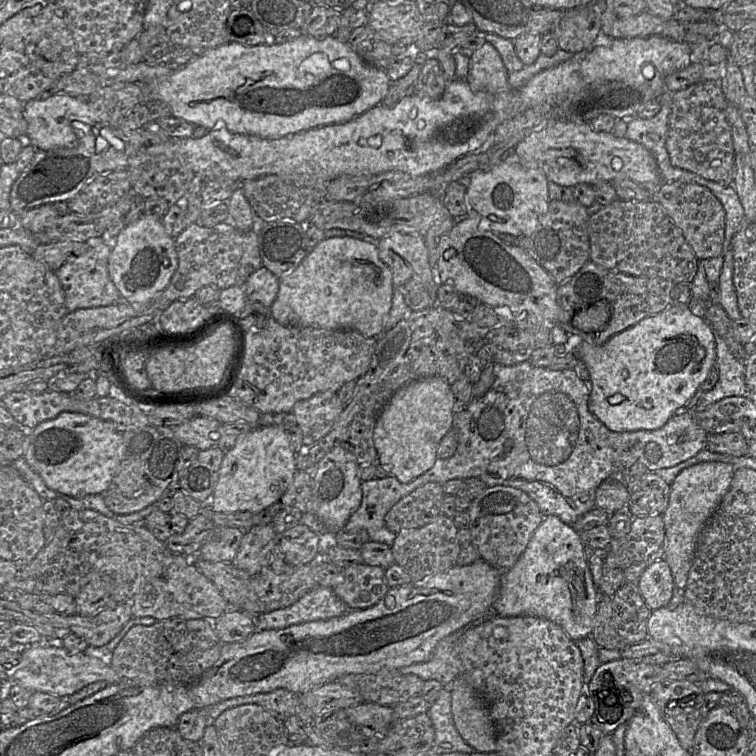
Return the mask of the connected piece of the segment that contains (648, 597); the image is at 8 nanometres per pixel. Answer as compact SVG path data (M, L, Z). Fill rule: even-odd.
M663 558L647 567L637 586L646 605L652 611L667 607L673 597L675 584L666 560Z

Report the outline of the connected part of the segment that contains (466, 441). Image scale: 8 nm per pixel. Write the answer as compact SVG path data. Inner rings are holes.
M713 333L715 364L719 370L717 383L700 397L695 407L684 408L673 415L663 427L651 431L617 433L609 430L590 411L589 382L582 380L574 369L552 370L549 367L535 366L529 361L511 366L494 364L495 381L492 387L483 396L473 398L464 411L454 414L453 428L458 441L454 455L449 458L438 457L430 470L409 483L402 483L394 476L362 481L361 504L341 531L364 529L371 541L385 543L391 547L397 534L386 527L385 516L400 499L429 482L444 484L452 479L473 477L481 479L487 487L503 485L520 489L537 503L544 517L554 515L569 525L574 524L580 516L595 507L596 490L603 481L611 476L620 476L621 472L636 462L644 464L648 471L656 472L696 456L706 449L708 436L698 424L696 414L726 397L750 397L745 384L744 362L735 357L719 334Z

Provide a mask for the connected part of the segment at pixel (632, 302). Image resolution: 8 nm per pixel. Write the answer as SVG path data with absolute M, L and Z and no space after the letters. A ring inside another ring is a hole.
M588 261L572 278L559 284L559 324L568 333L582 336L589 343L604 344L613 335L635 325L647 316L657 314L670 306L688 306L693 296L691 283L679 283L660 277L628 275L603 268ZM605 300L611 306L607 325L595 333L584 333L572 325L573 316L580 309L596 301Z

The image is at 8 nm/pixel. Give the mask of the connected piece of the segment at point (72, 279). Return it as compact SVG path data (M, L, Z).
M102 237L90 238L86 241L88 250L79 256L70 256L66 262L55 271L63 289L65 306L68 312L78 309L110 306L122 301L121 294L111 280L108 272L108 260L111 248Z

